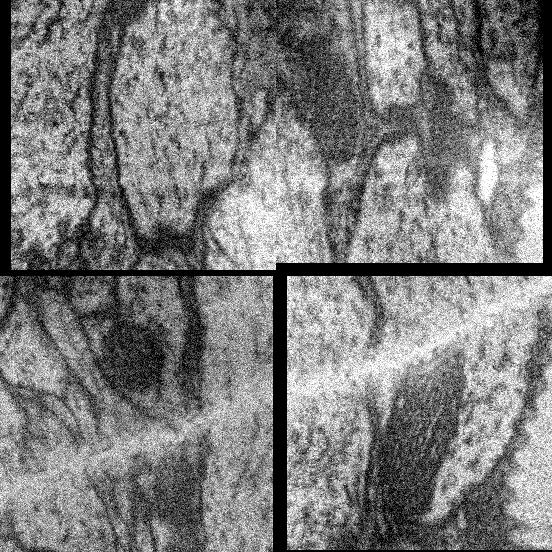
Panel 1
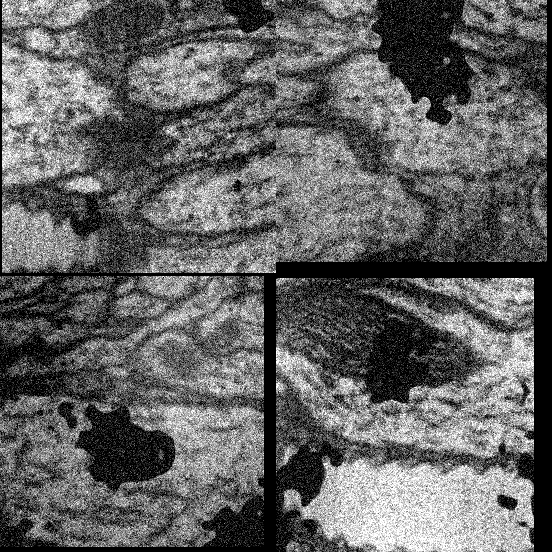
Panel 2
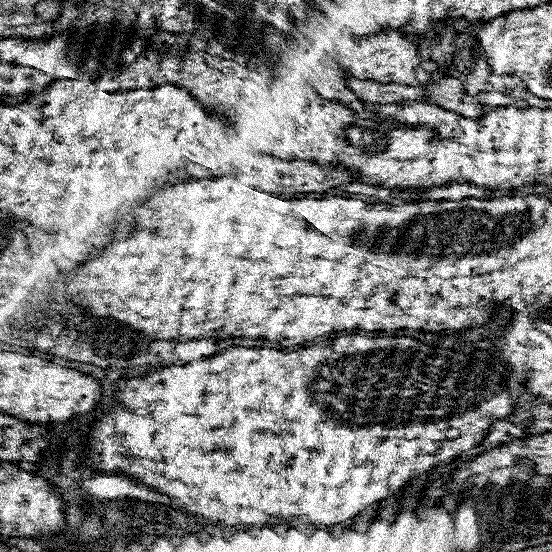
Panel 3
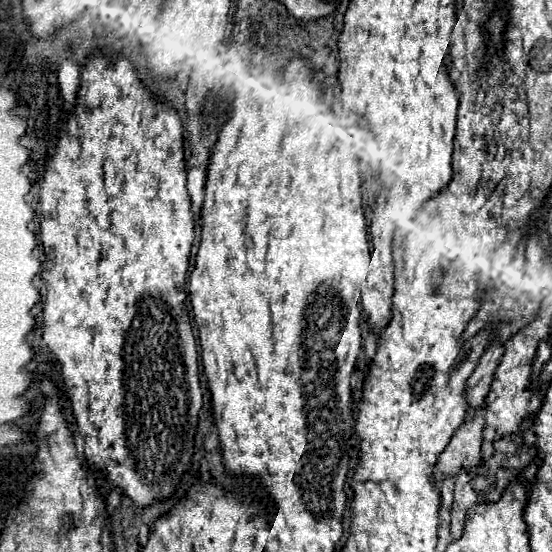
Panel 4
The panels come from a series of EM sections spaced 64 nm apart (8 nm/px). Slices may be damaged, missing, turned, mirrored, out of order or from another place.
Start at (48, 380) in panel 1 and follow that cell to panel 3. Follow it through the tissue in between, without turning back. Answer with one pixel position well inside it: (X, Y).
(387, 58)

